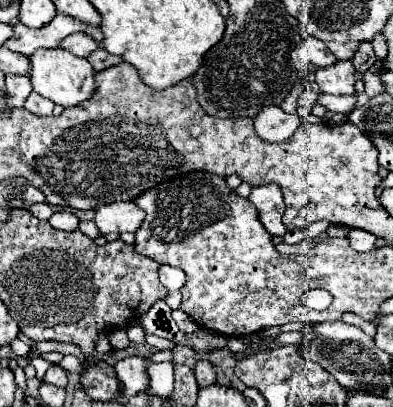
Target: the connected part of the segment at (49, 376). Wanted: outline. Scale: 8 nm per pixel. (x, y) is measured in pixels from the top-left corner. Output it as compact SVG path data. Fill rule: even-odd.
M52 365L52 367L46 371L44 381L48 381L50 385L56 385L56 387L62 387L62 389L64 389L66 383L68 383L66 373L64 373L64 369L62 369L60 365Z

